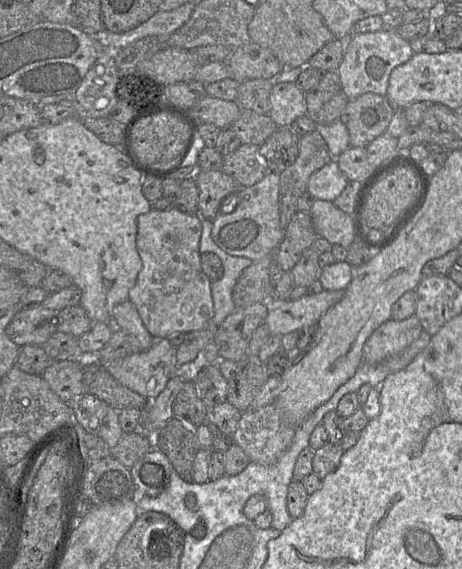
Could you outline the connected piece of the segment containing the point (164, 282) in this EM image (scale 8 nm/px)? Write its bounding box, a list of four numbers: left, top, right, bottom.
[129,206,214,338]

